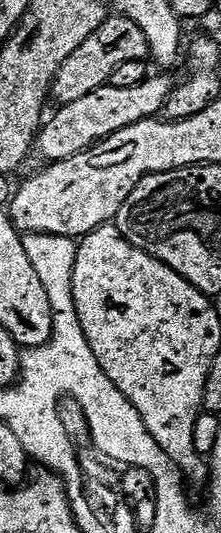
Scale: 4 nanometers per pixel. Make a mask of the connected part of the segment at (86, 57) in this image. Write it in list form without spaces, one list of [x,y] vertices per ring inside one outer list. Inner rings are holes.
[[[124,16],[106,17],[105,22],[99,24],[97,31],[87,36],[87,40],[83,40],[83,44],[79,44],[79,48],[75,48],[75,52],[71,52],[71,56],[67,56],[67,60],[59,68],[57,78],[53,81],[52,101],[66,106],[80,100],[101,86],[109,85],[109,78],[115,72],[115,68],[132,62],[145,62],[148,58],[147,36],[143,36],[143,28],[139,28],[135,20]]]

